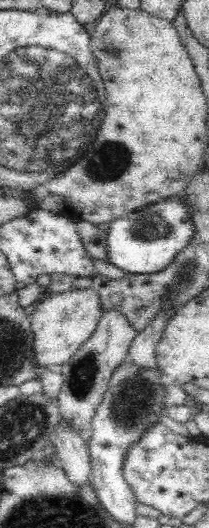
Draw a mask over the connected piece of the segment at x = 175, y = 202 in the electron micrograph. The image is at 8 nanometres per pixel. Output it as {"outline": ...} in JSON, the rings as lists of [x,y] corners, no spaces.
{"outline":[[[176,195],[160,203],[149,204],[128,216],[118,218],[106,228],[106,260],[120,271],[138,274],[154,274],[163,270],[178,251],[184,249],[192,237],[191,212],[187,211],[187,200]]]}

